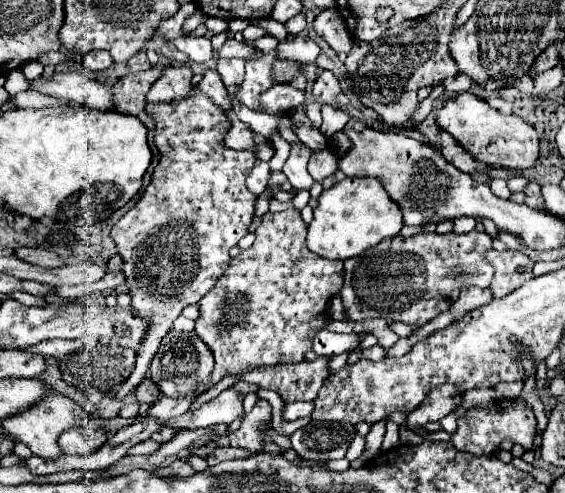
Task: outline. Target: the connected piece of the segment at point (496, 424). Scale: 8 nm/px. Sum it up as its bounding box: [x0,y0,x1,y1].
[450,400,536,456]

